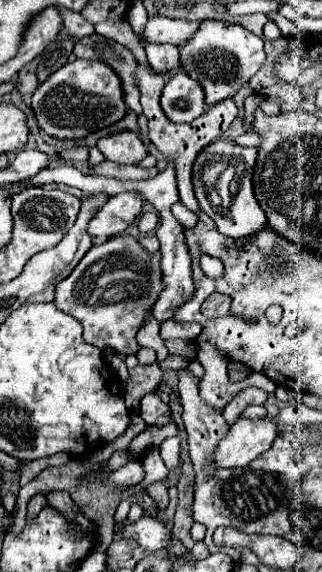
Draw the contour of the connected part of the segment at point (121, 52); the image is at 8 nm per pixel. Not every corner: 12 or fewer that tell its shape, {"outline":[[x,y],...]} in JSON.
{"outline":[[94,33],[76,41],[78,59],[110,65],[122,79],[126,105],[142,115],[132,73],[136,59],[126,47]]}

